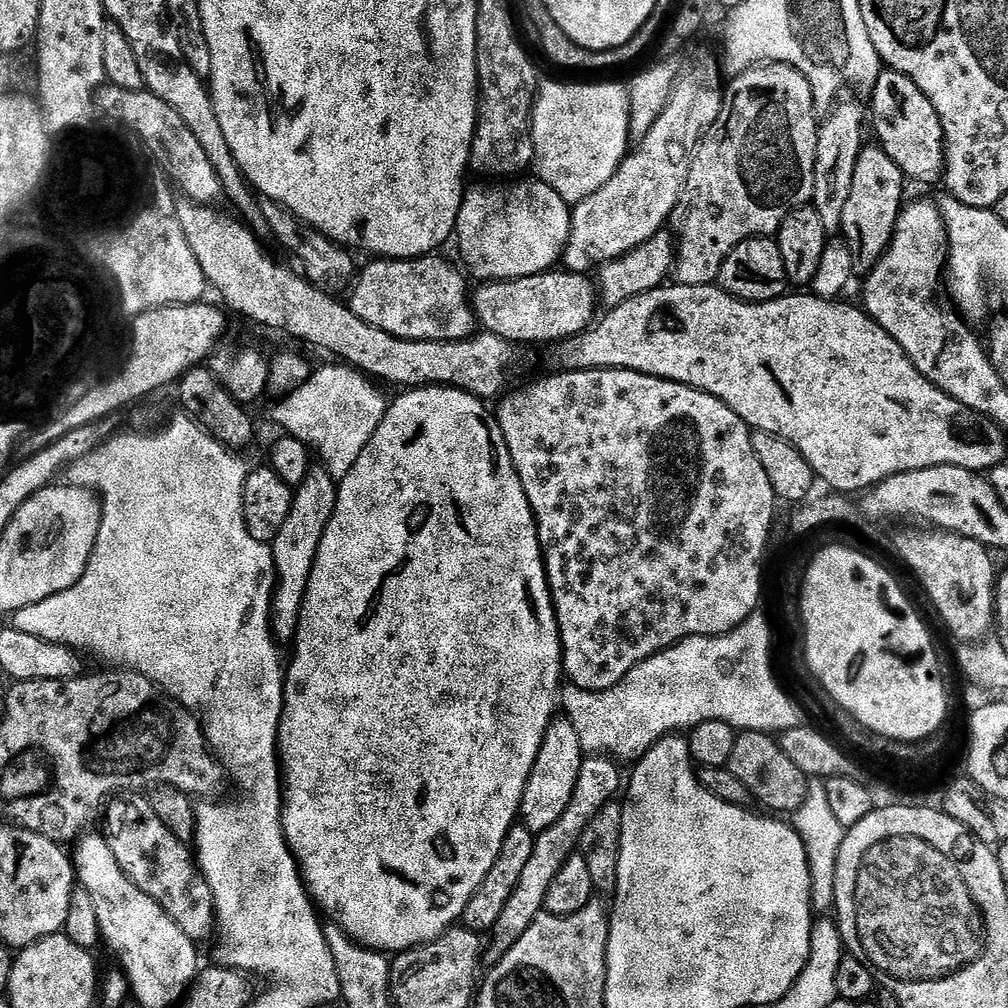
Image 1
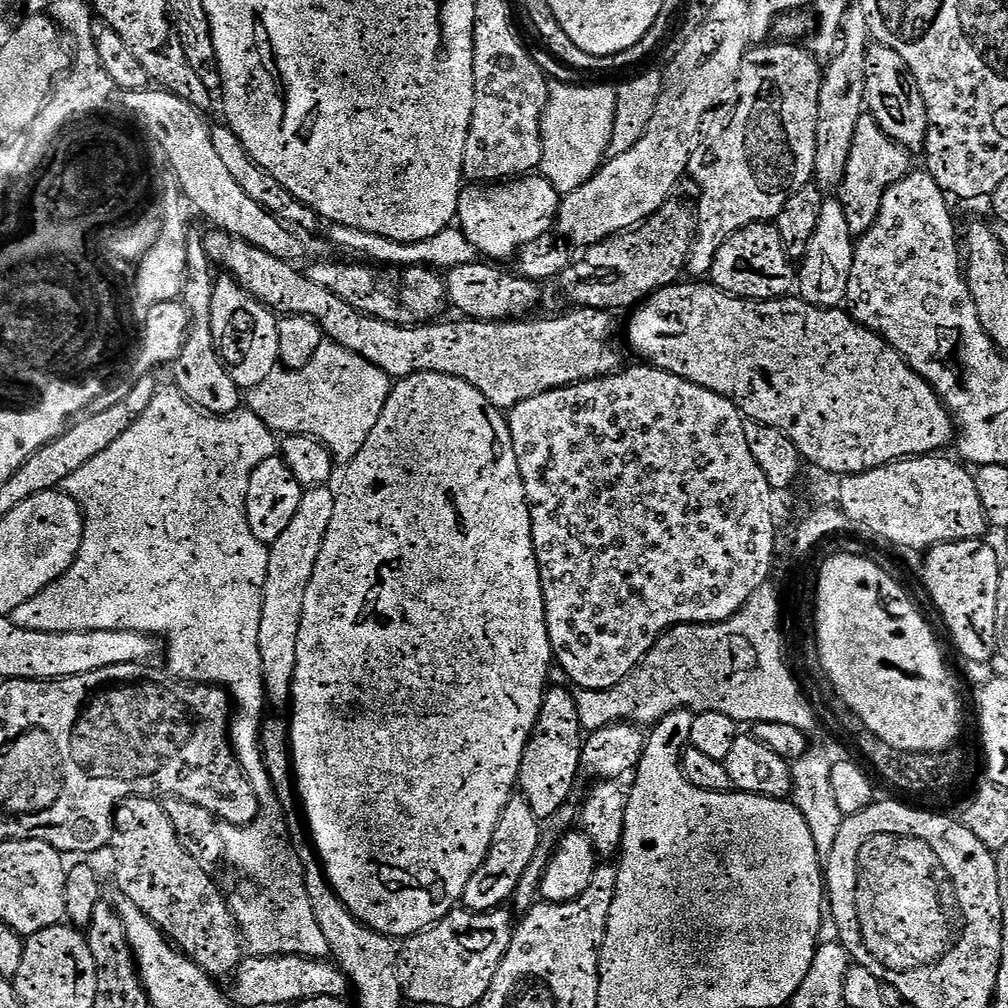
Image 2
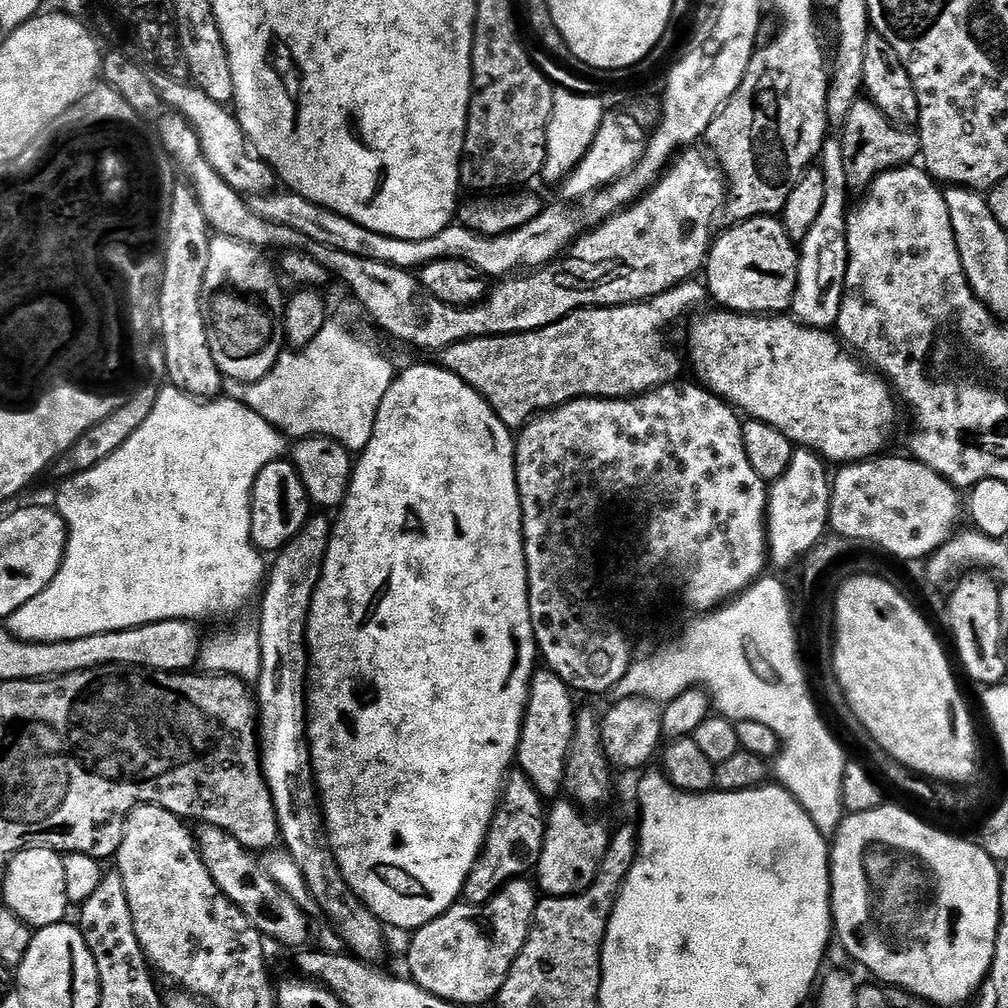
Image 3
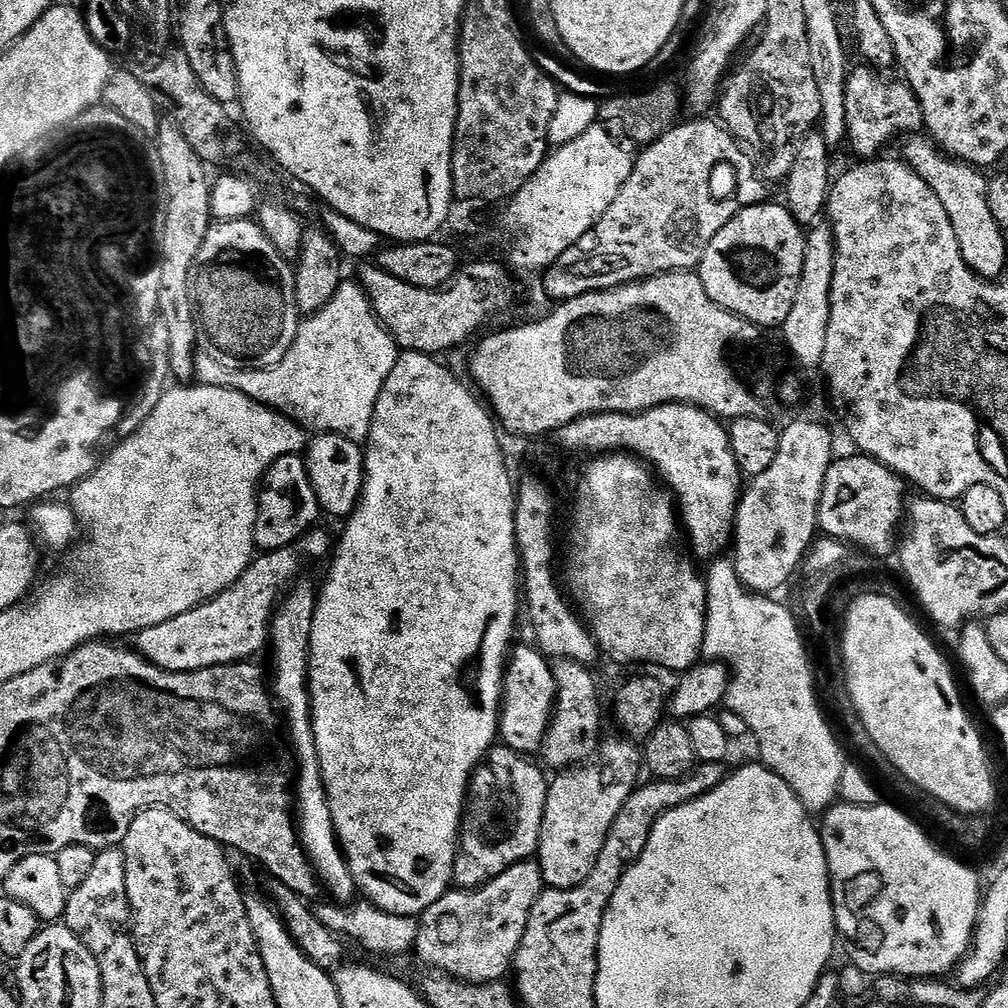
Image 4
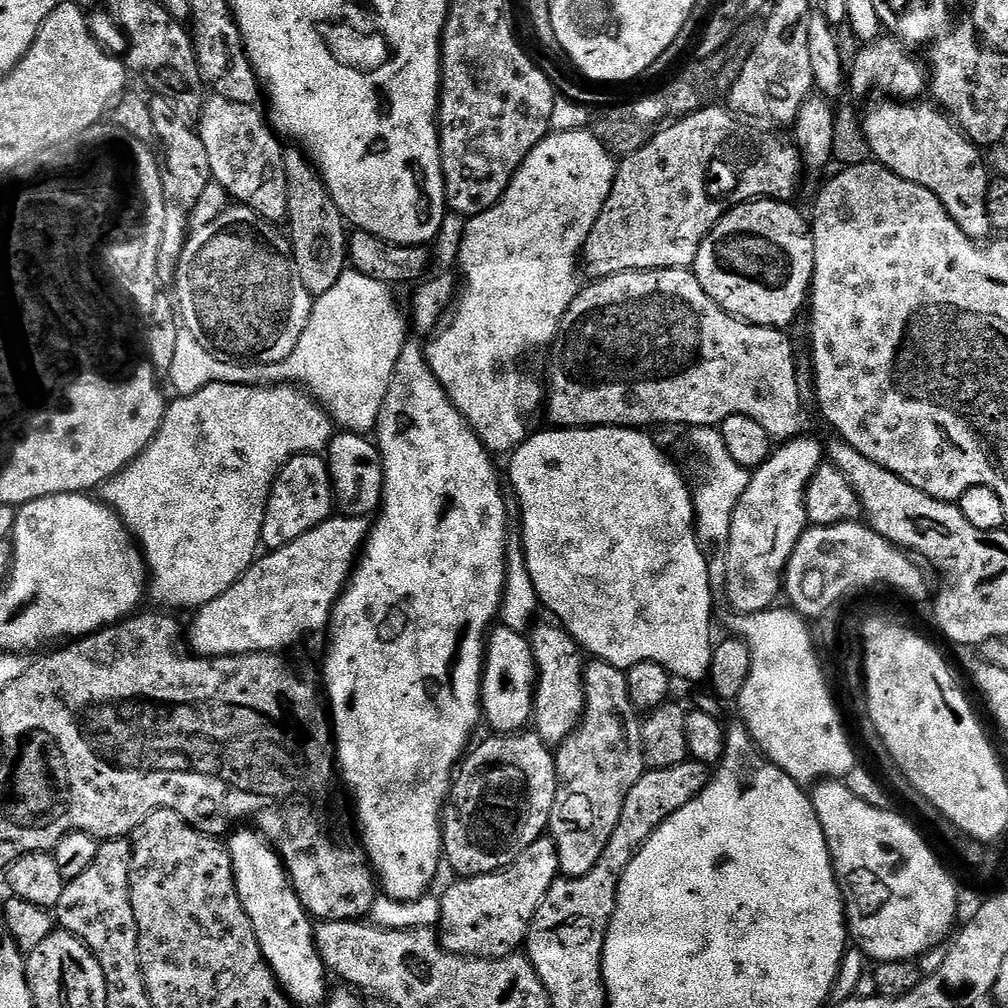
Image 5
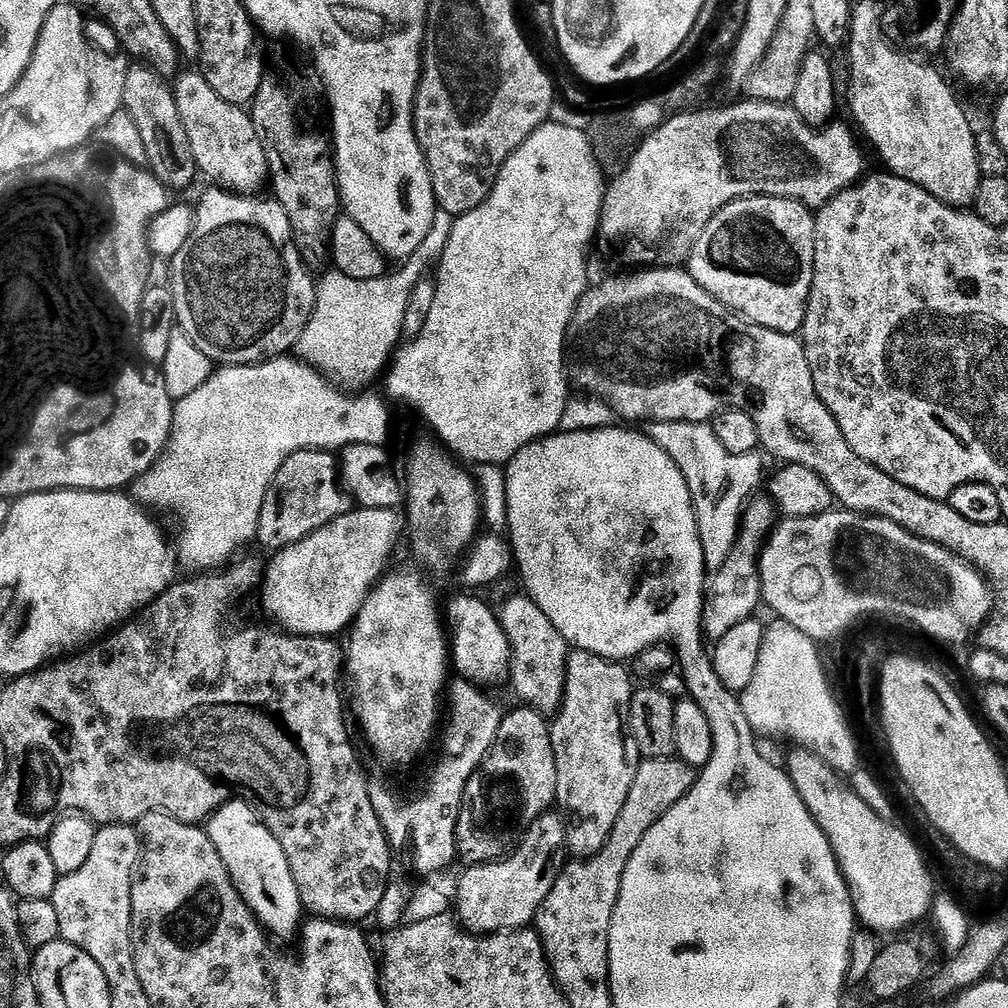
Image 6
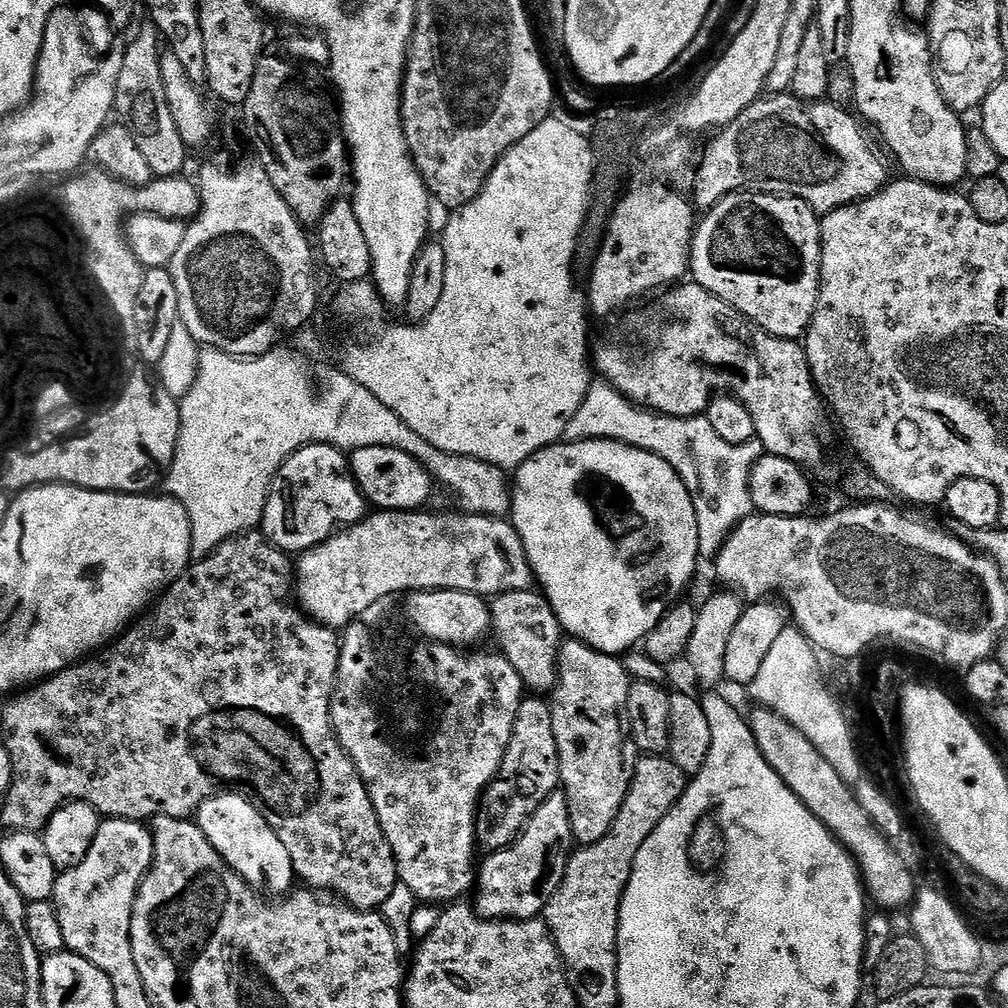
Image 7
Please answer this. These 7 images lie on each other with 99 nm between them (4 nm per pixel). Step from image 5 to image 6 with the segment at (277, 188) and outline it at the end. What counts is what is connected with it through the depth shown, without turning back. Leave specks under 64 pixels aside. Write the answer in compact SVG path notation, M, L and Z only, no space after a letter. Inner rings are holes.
M199 71L186 72L175 77L174 91L178 114L182 118L182 126L186 126L186 136L190 138L199 175L229 192L259 193L256 191L270 180L268 155L262 146L262 138L258 138L258 130L254 130L251 115L241 105L218 98L210 82L206 82Z

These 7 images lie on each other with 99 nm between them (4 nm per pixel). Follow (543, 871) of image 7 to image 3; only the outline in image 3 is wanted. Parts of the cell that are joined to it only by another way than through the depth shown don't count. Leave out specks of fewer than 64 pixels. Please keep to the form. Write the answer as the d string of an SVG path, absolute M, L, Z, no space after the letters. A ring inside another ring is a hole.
M517 878L501 888L494 898L490 898L484 904L467 902L453 904L438 918L426 922L426 926L415 929L411 933L412 941L408 944L407 975L418 986L422 986L422 990L448 1000L453 1006L484 1004L487 1000L495 1001L510 974L510 966L514 966L526 942L536 914L537 903L537 885L531 879Z

